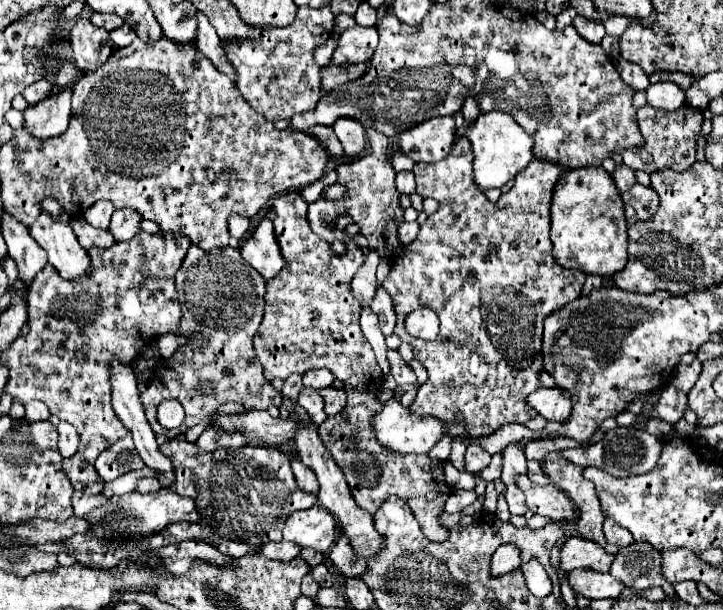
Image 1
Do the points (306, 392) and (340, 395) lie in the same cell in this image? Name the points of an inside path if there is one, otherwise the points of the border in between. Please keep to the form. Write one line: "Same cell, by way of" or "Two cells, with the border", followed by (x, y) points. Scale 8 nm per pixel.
Two cells, with the border (319, 390), (319, 393), (323, 396), (325, 402), (325, 413), (328, 416)

